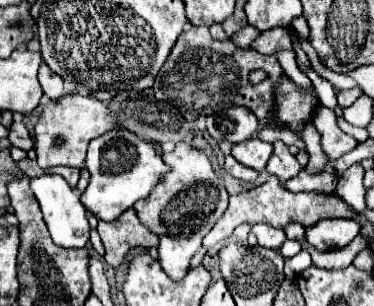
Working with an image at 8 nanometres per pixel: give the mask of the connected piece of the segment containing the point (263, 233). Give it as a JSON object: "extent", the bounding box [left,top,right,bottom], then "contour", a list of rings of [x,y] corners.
{"extent":[252,225,286,249],"contour":[[[254,225],[252,233],[256,235],[258,239],[258,245],[260,247],[270,247],[270,249],[280,249],[282,243],[286,241],[286,235],[282,229],[276,229],[276,227],[270,227],[270,225]]]}

